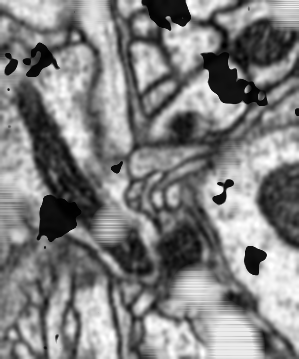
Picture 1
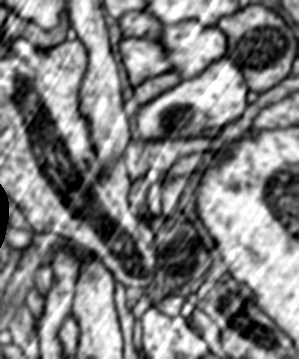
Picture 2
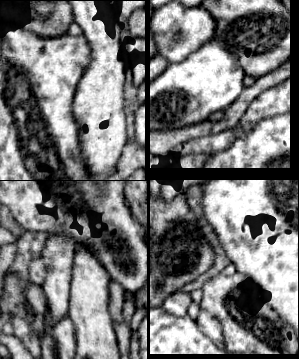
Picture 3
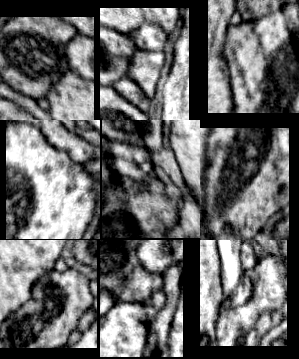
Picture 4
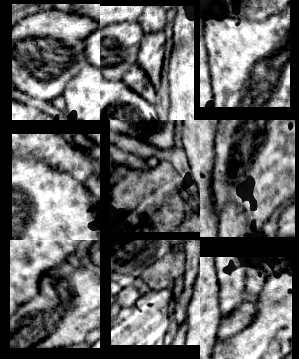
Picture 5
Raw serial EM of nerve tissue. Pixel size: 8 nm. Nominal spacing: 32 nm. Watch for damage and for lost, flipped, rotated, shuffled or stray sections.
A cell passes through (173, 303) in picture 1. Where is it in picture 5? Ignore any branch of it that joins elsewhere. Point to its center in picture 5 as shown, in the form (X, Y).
(129, 297)

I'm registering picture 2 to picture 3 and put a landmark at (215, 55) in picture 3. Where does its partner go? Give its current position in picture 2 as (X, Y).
(225, 72)

